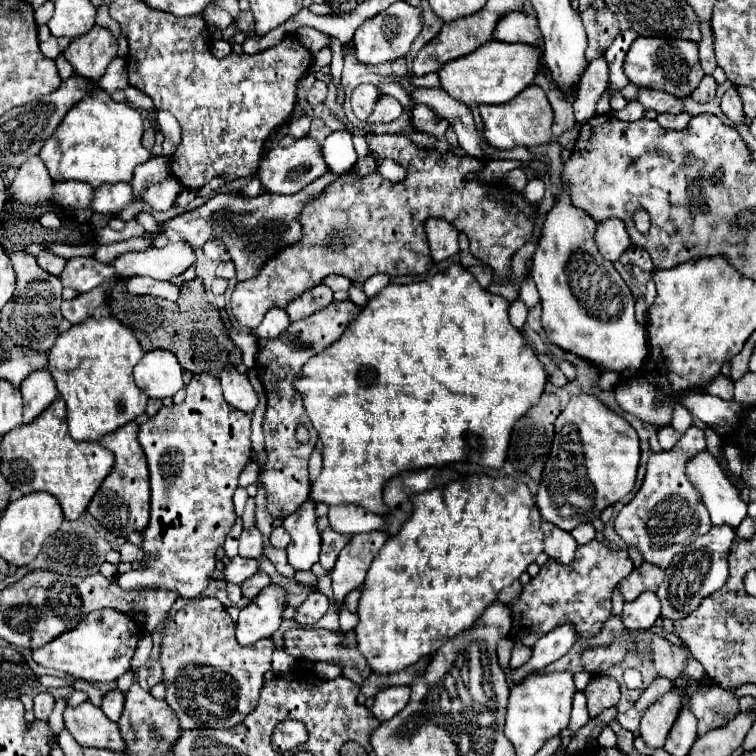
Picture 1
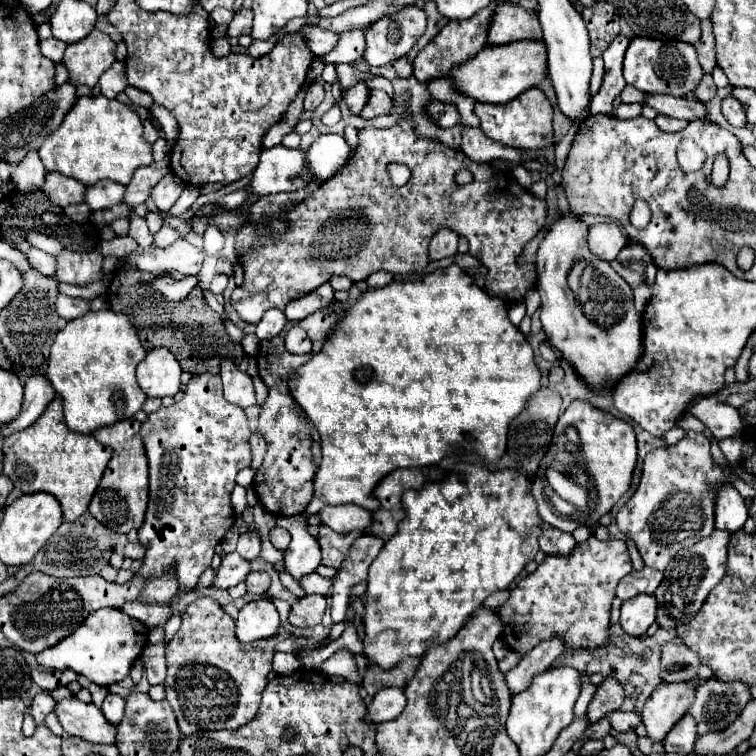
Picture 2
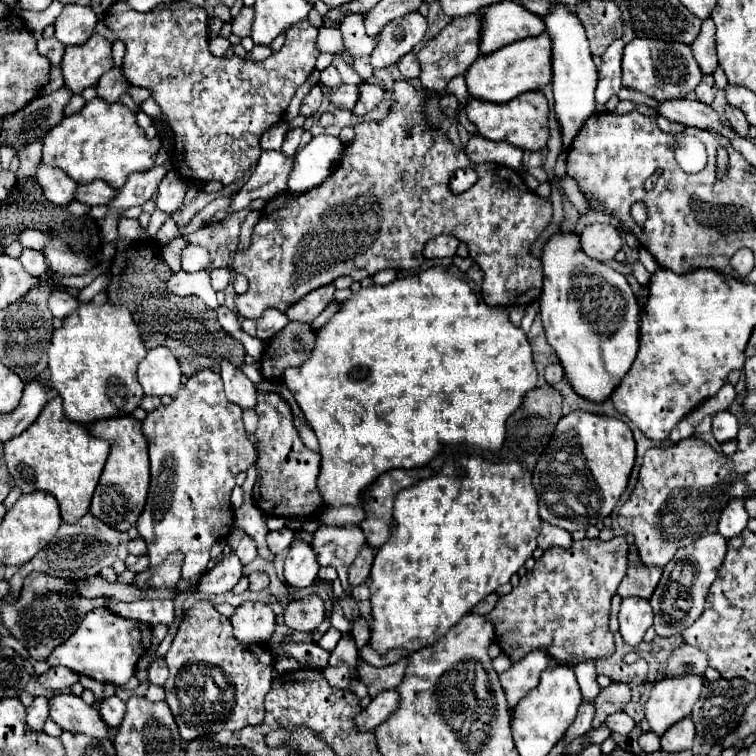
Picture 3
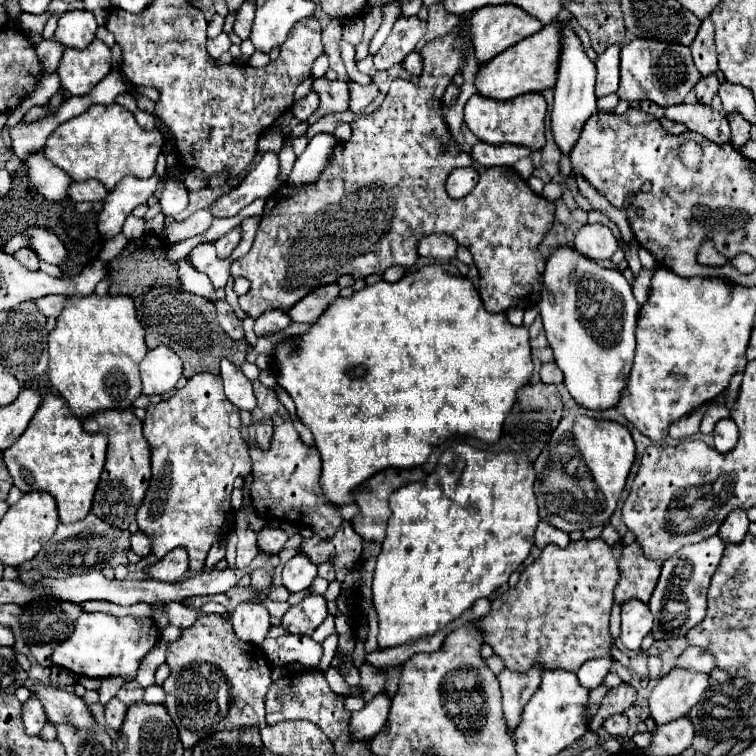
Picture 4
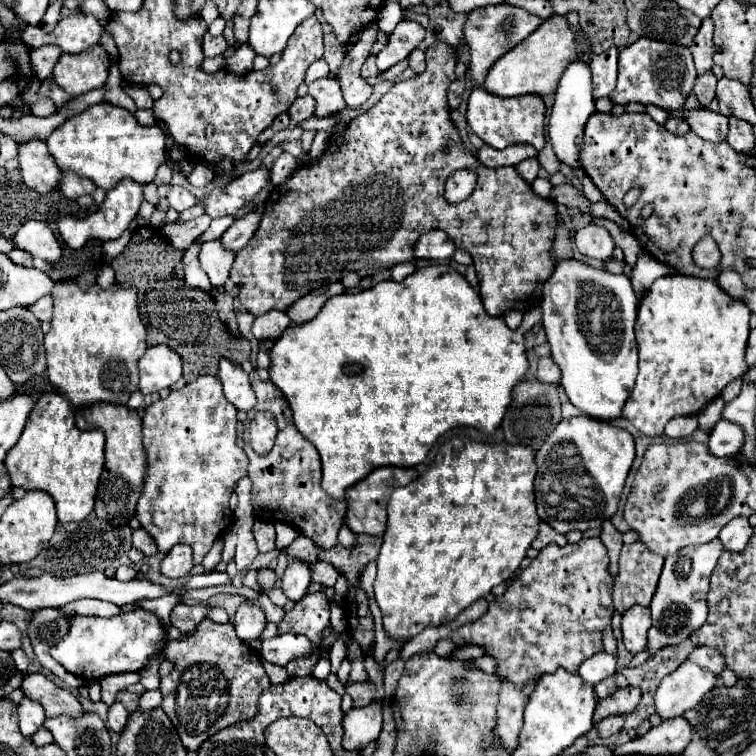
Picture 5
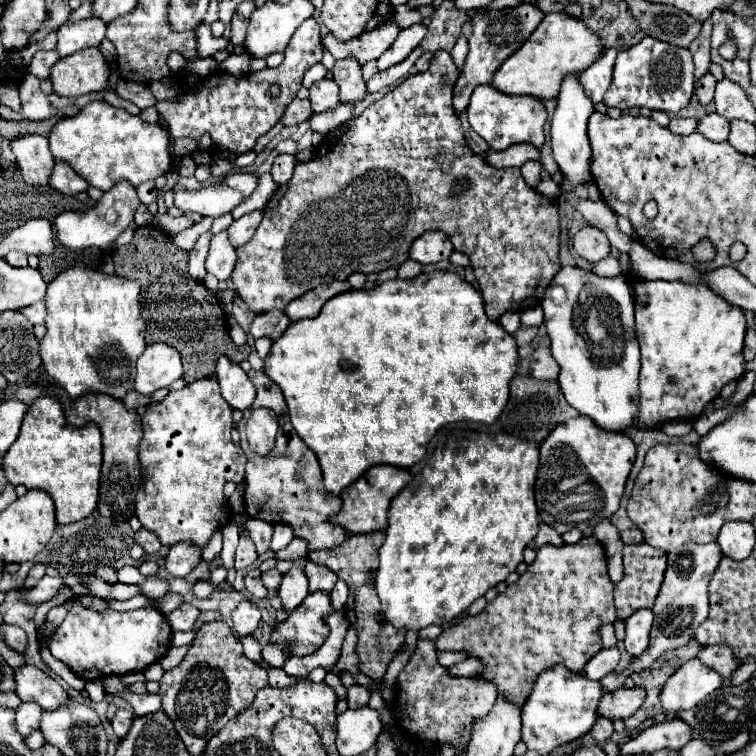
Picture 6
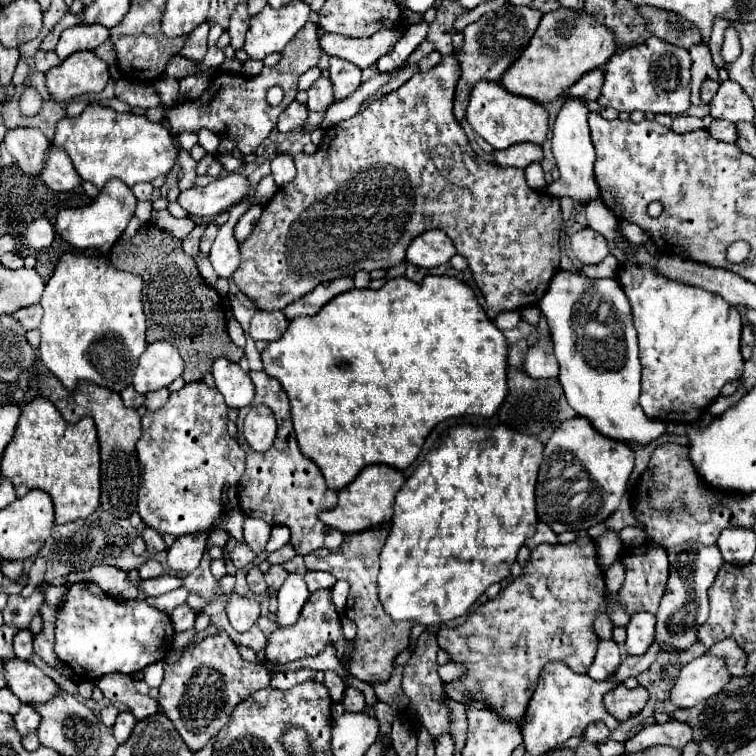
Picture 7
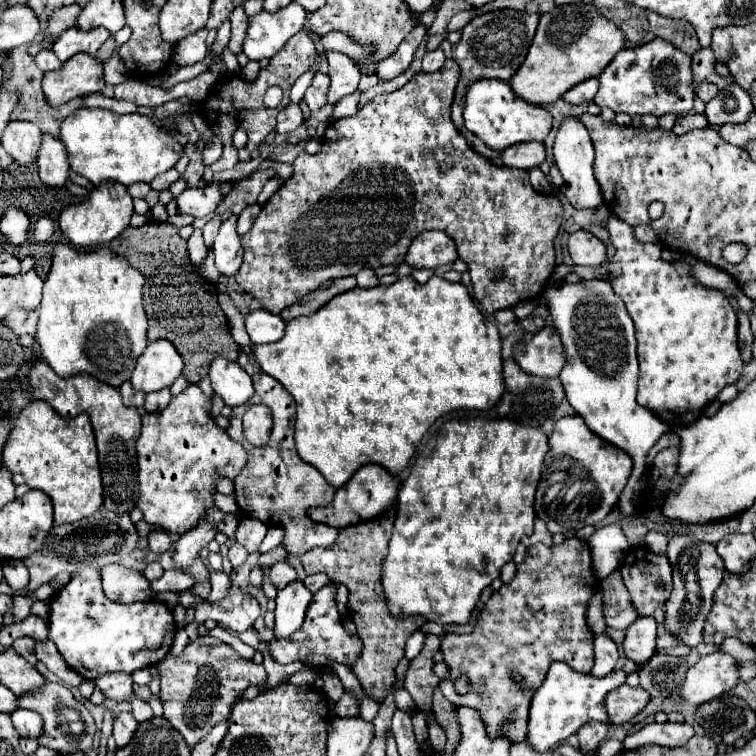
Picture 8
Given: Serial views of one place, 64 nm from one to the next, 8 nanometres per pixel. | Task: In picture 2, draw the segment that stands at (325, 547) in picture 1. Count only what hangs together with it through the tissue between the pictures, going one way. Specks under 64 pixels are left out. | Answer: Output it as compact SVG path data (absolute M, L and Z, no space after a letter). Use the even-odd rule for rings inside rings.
M320 526L318 544L322 550L322 564L340 568L340 562L344 562L344 558L348 558L348 550L352 548L352 542L360 536L360 532L362 530L352 530L352 532L340 534L328 526Z

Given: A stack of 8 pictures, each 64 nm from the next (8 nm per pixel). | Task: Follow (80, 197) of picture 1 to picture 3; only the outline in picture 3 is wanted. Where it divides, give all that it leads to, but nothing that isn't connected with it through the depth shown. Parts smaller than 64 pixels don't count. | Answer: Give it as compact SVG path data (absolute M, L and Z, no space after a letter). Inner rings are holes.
M40 164L36 170L36 180L46 200L50 200L52 204L66 206L74 200L76 182L72 182L72 178L68 178L68 174L64 174L62 170L52 170L52 166Z

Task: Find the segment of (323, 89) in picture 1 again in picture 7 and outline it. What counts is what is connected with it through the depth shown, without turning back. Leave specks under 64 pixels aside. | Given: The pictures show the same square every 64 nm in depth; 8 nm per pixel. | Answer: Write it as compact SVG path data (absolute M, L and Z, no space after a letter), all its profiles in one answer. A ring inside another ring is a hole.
M292 102L278 118L278 132L292 132L296 128L302 128L306 124L306 116L308 116L308 108L300 102Z

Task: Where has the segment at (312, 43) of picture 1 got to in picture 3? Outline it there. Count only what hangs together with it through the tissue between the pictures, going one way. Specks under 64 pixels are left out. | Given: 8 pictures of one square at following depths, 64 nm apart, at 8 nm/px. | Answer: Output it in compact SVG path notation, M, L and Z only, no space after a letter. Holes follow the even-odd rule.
M320 28L318 34L318 50L320 52L330 52L330 54L342 54L344 50L344 42L340 36L338 28Z

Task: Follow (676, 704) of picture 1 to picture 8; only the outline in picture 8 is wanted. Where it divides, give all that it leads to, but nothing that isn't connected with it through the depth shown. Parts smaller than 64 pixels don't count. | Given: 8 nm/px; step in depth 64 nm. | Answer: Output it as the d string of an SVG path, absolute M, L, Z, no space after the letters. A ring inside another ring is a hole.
M718 650L700 658L698 664L688 670L682 686L682 698L692 704L704 704L732 690L736 682L736 660L730 654Z

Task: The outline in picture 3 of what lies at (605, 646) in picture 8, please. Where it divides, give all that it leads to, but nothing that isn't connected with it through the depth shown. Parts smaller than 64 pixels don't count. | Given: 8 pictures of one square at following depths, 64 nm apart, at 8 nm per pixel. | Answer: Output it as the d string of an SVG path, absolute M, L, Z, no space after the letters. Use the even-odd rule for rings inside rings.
M592 660L588 662L582 662L578 666L574 666L574 672L576 672L576 678L578 678L578 684L580 684L580 690L584 694L584 702L590 702L592 698L596 698L600 694L600 686L596 682L598 678L598 672L596 672L596 666Z

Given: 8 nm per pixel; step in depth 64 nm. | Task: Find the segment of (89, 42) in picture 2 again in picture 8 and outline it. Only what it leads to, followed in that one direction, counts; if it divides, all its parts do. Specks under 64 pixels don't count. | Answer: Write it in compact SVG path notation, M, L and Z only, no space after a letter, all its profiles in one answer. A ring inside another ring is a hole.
M88 54L72 56L60 70L46 72L42 78L42 92L52 108L62 106L72 98L96 94L102 88L102 62Z

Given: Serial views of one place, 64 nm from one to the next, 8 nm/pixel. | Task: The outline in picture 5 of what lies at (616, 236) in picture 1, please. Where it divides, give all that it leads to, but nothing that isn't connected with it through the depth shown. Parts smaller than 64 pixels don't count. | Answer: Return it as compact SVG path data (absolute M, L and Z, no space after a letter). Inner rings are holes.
M588 224L586 228L578 230L574 234L574 244L580 254L598 260L608 260L614 250L614 240L610 232L598 224Z

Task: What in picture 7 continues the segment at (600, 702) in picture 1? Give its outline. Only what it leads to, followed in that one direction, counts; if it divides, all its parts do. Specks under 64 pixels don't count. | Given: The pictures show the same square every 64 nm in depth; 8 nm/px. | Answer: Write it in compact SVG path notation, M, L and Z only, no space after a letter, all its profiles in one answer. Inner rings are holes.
M618 684L604 696L604 706L618 722L622 722L636 716L644 708L646 700L648 700L646 688L638 686L634 690L628 690L624 684Z

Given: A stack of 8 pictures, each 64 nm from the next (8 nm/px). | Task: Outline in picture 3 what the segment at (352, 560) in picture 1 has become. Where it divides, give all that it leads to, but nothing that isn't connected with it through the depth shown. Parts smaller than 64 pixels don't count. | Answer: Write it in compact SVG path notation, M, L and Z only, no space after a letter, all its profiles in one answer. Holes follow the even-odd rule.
M364 544L362 552L358 554L358 558L352 562L352 566L348 570L348 582L350 582L350 586L358 586L358 584L366 582L366 578L370 574L372 560L374 560L374 554L376 554L376 550L370 544ZM334 602L334 608L332 608L332 626L342 632L342 634L348 634L352 632L352 624L346 620L342 608L340 608L340 602Z

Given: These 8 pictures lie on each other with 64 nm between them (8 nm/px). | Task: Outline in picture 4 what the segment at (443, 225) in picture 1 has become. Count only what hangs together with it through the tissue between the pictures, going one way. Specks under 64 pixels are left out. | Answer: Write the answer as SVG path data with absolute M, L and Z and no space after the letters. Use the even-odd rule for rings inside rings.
M428 234L420 240L418 254L442 260L442 258L454 258L456 248L458 248L456 240L450 238L448 234Z

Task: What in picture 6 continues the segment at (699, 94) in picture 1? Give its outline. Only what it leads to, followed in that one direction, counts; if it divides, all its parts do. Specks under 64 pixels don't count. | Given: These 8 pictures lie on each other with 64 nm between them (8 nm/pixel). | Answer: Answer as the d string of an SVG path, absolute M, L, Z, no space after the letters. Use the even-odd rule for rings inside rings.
M706 74L704 78L698 80L698 102L700 104L708 104L714 98L714 86L716 86L716 78L712 74Z

